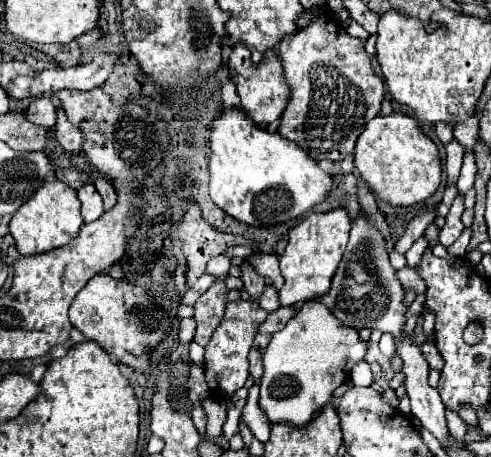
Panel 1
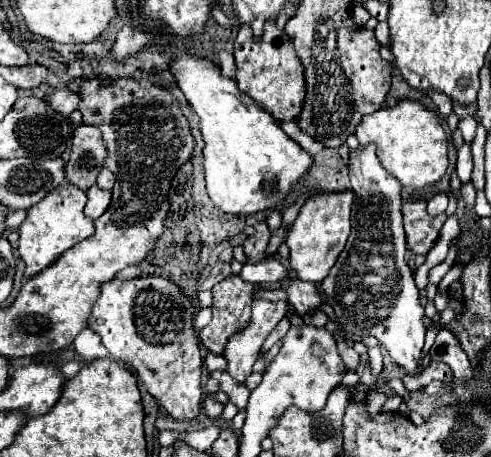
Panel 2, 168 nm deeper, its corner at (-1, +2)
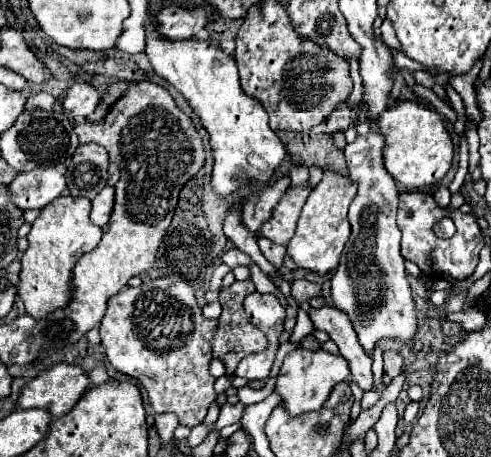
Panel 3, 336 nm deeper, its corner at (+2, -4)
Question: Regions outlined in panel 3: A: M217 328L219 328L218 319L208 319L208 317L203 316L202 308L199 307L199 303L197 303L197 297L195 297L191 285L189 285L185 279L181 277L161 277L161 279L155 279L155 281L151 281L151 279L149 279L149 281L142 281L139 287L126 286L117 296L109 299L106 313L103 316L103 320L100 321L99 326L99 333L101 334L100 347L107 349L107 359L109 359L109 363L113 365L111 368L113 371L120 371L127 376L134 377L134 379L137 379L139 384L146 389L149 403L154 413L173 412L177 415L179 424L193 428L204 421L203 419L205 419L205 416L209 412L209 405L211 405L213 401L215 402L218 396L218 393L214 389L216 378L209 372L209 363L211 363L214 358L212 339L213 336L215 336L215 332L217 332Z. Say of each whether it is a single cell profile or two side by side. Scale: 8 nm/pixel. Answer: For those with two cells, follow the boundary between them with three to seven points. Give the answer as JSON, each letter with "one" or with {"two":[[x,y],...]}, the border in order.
{"A":"one"}

